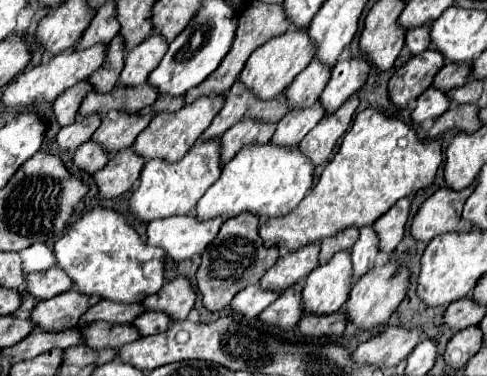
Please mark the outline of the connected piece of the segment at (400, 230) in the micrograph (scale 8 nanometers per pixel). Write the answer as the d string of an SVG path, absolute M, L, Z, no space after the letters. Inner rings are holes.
M411 196L409 198L401 198L401 202L397 202L397 206L393 206L393 210L389 210L389 214L381 216L373 228L379 234L379 248L387 254L391 254L397 244L403 240L405 234L405 224L409 218L409 210L411 210Z

